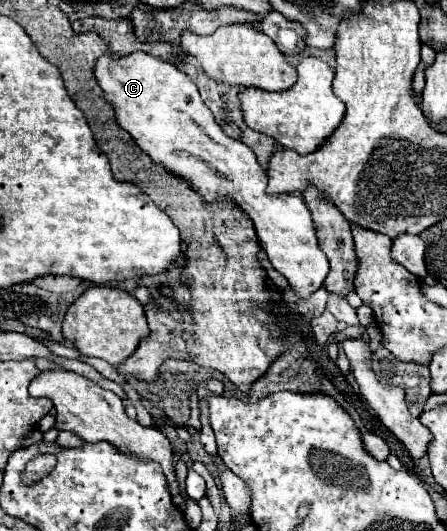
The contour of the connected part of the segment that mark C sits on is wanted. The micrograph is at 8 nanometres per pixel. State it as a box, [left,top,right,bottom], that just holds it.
[95,52,329,298]

